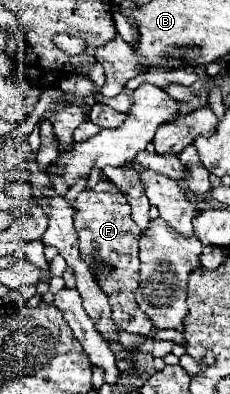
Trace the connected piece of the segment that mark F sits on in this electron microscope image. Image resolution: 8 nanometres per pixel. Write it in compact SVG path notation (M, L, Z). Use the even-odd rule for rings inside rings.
M99 182L91 190L83 190L77 196L75 230L79 234L79 252L95 276L99 288L109 296L113 306L113 322L117 328L149 336L153 330L151 318L139 308L135 292L139 288L139 238L141 230L131 218L131 206L127 198L111 188L107 182Z

